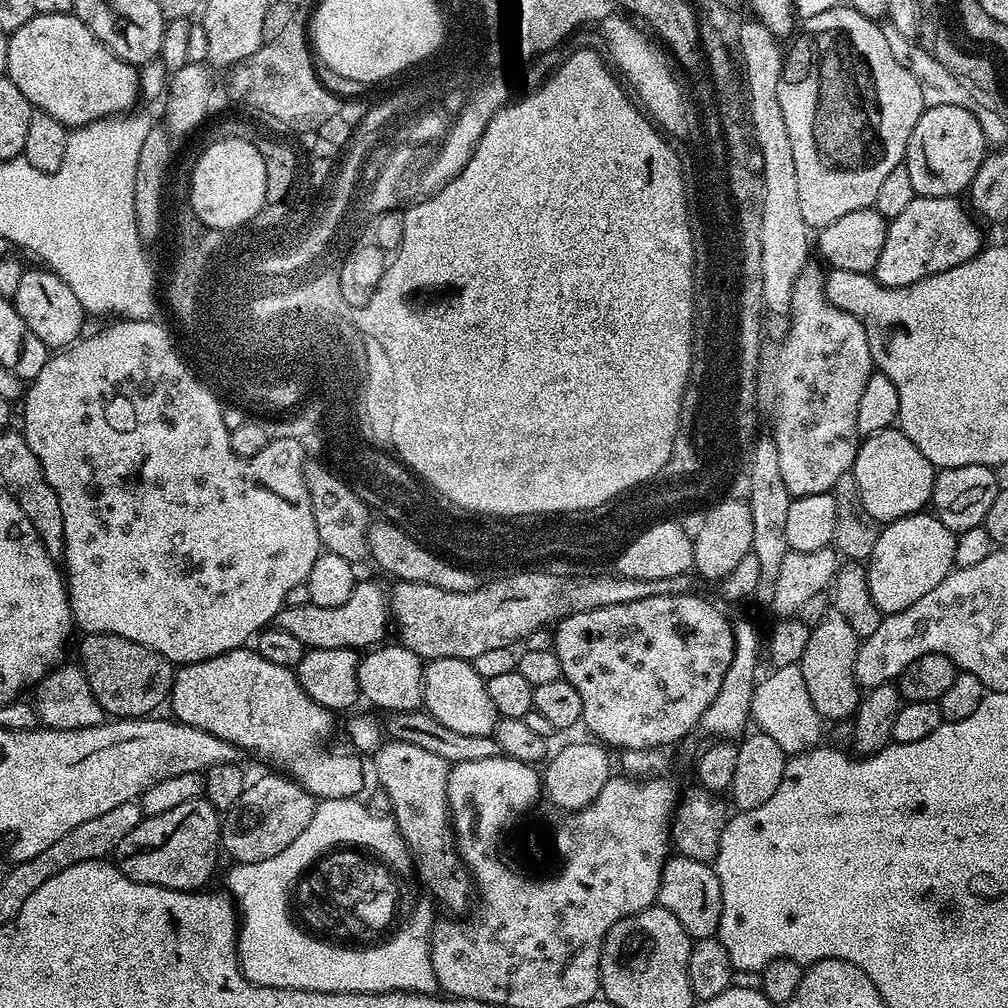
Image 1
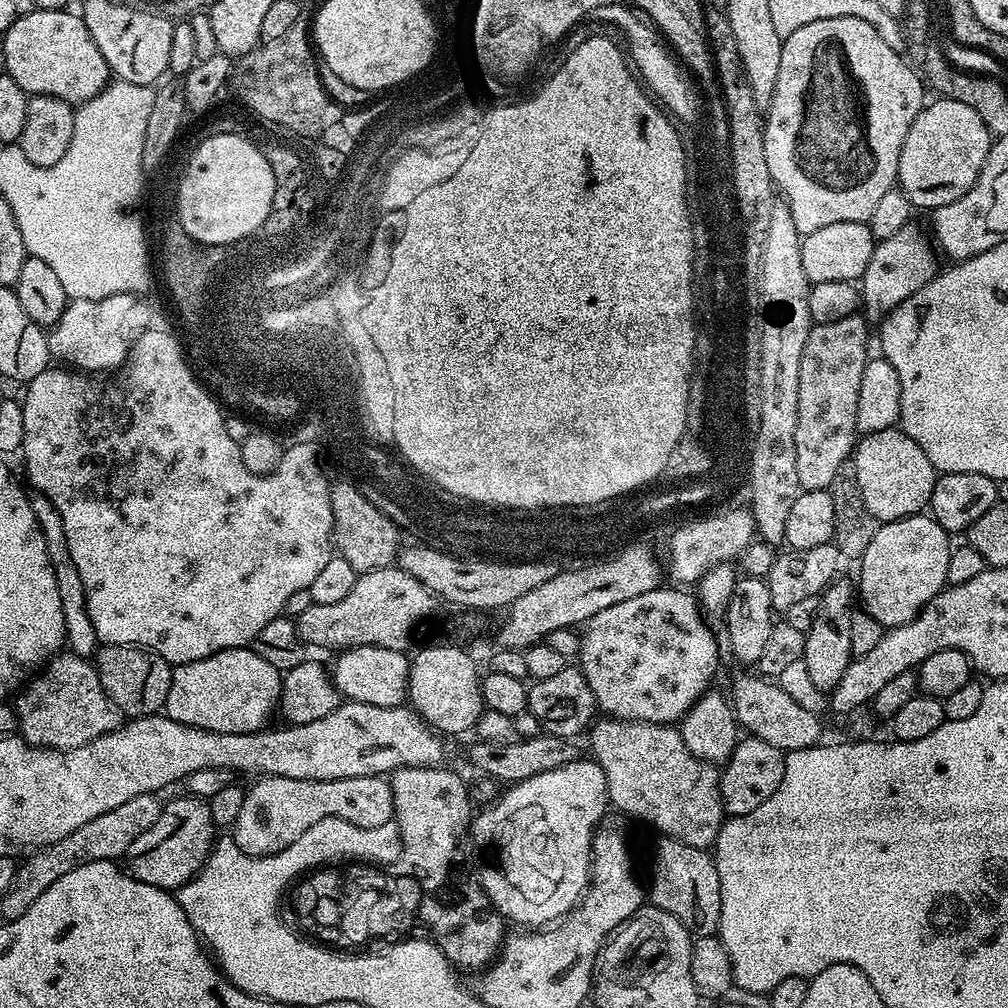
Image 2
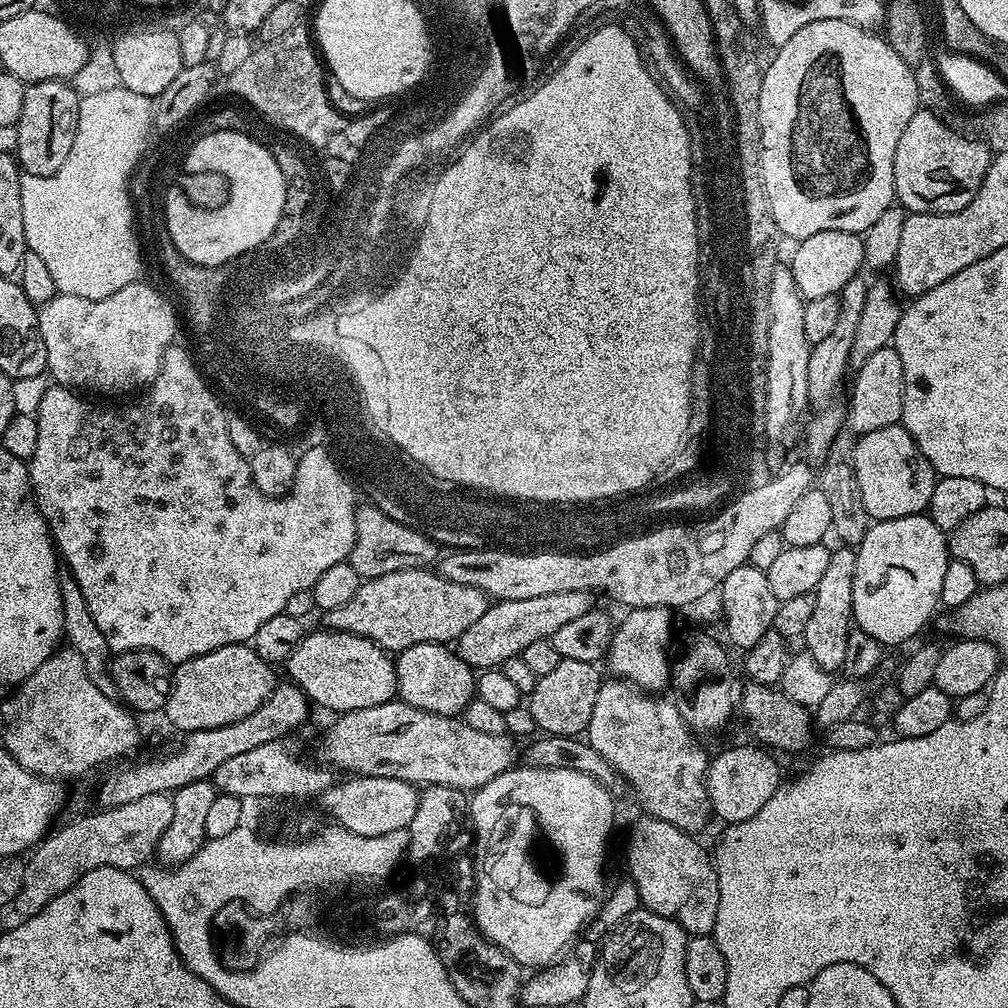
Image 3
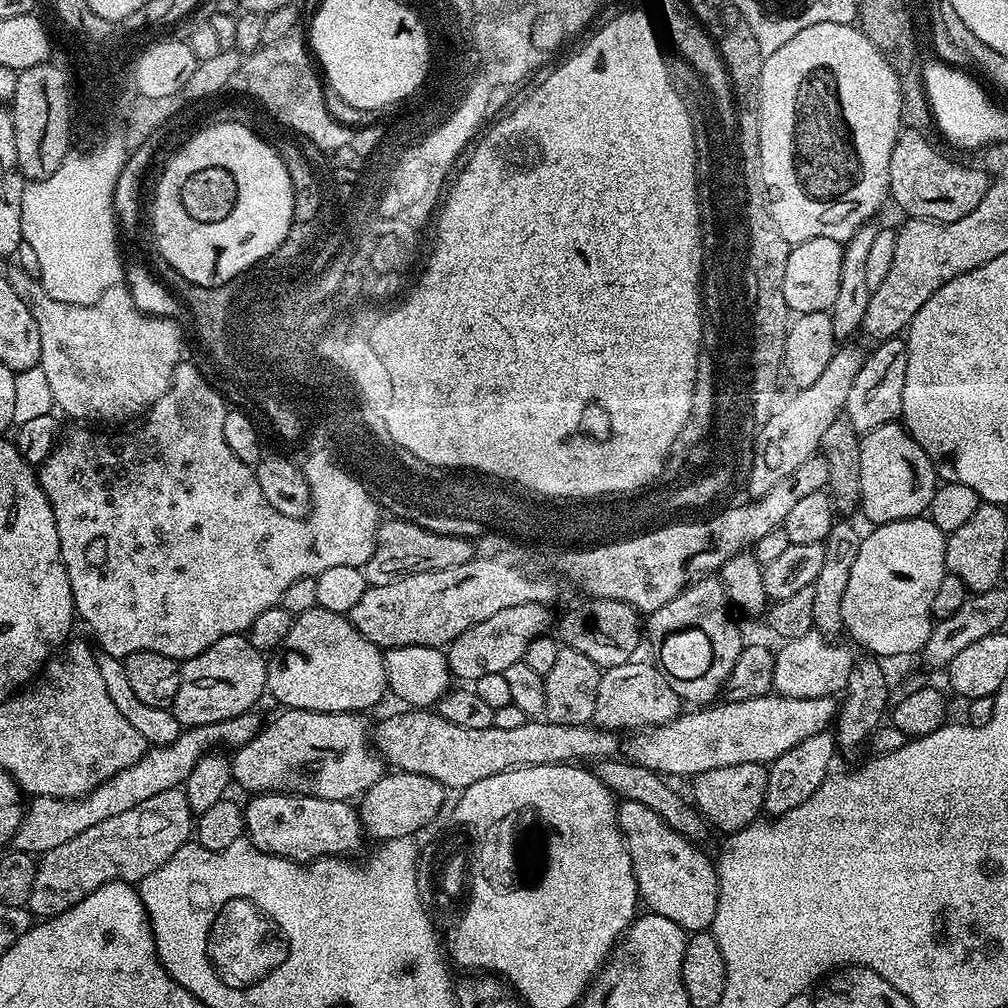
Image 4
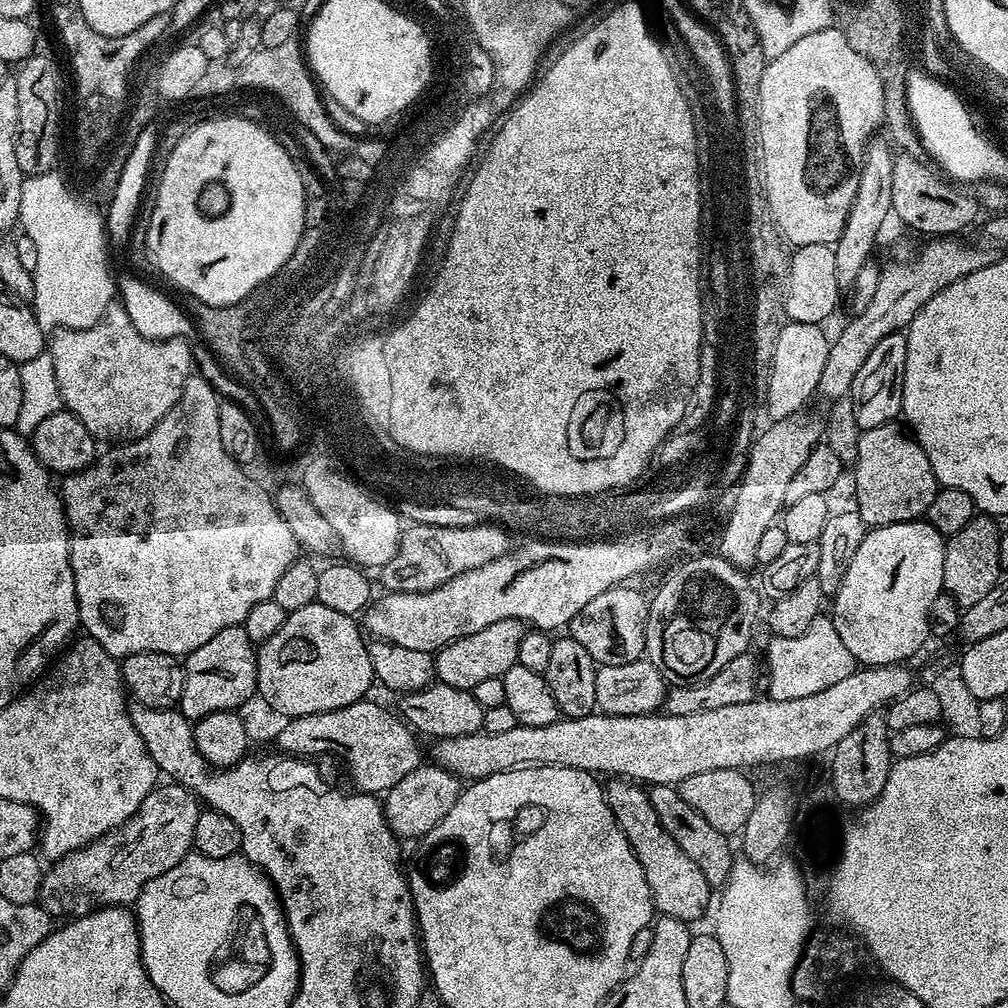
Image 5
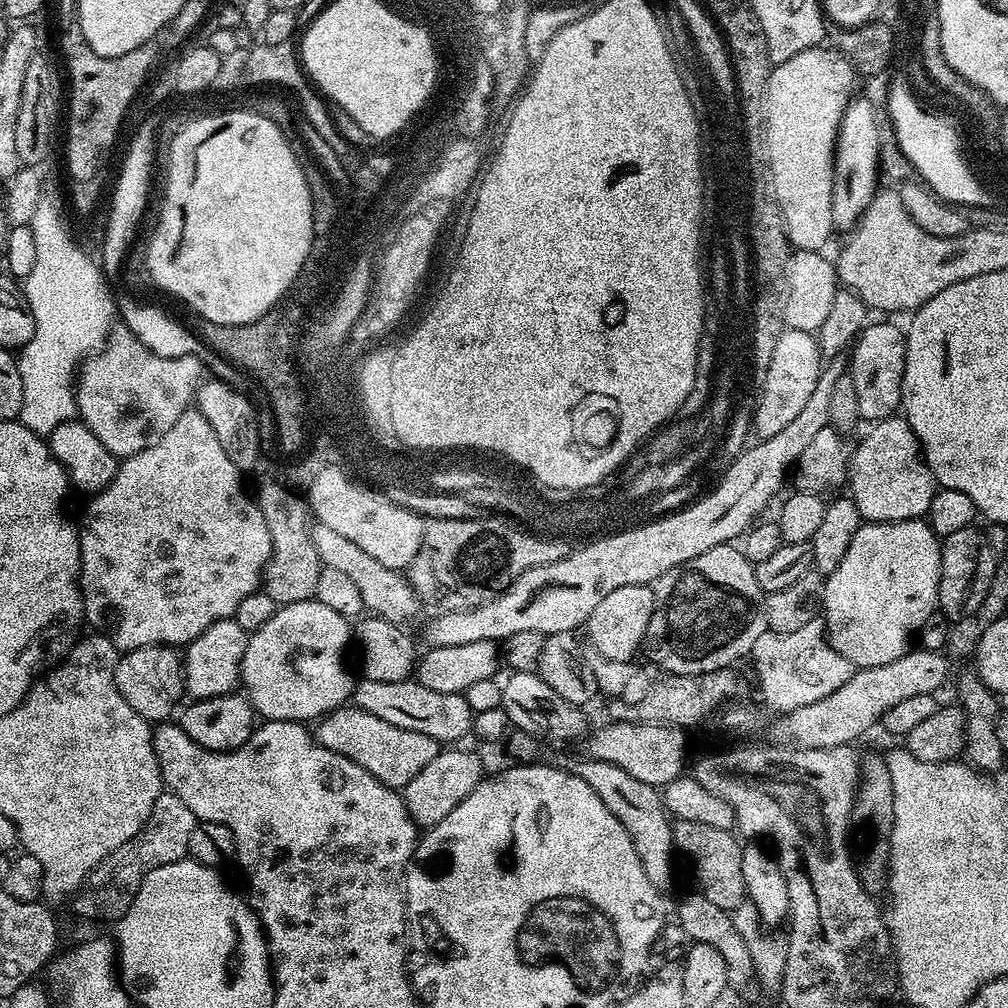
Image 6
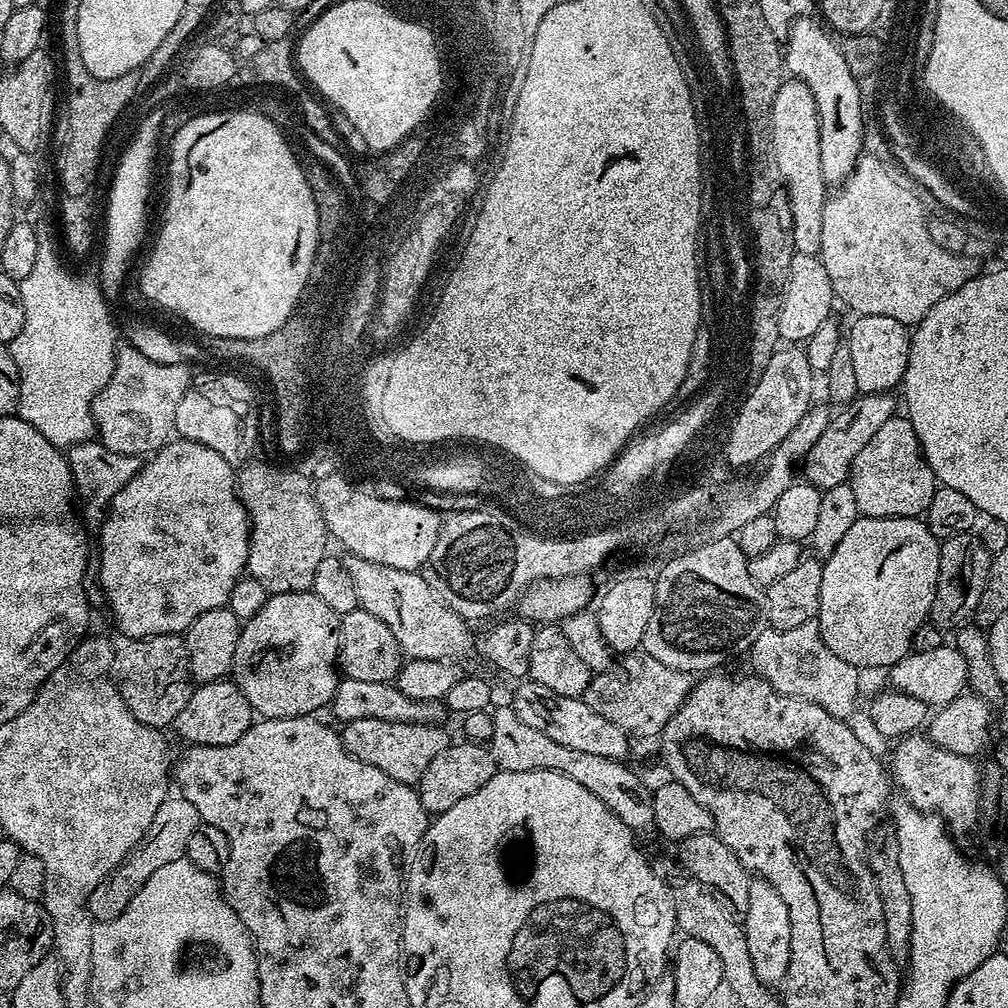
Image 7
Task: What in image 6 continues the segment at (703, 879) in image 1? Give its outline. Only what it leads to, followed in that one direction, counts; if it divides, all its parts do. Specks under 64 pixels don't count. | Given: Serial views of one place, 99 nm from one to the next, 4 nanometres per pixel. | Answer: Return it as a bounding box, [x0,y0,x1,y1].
[566,758,673,890]

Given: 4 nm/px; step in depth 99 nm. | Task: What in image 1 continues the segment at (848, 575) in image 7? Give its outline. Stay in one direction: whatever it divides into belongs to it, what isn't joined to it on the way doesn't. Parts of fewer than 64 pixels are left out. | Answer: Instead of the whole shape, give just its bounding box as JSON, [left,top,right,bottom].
[866,511,957,613]

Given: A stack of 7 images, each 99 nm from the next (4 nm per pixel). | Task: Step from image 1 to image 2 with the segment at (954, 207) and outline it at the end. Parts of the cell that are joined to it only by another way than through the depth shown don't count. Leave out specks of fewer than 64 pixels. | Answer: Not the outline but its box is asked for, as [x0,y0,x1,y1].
[858,222,938,322]

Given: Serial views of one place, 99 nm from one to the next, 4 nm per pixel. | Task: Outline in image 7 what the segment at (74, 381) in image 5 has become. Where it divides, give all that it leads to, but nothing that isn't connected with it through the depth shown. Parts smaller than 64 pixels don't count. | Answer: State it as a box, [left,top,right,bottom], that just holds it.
[92,346,194,458]

